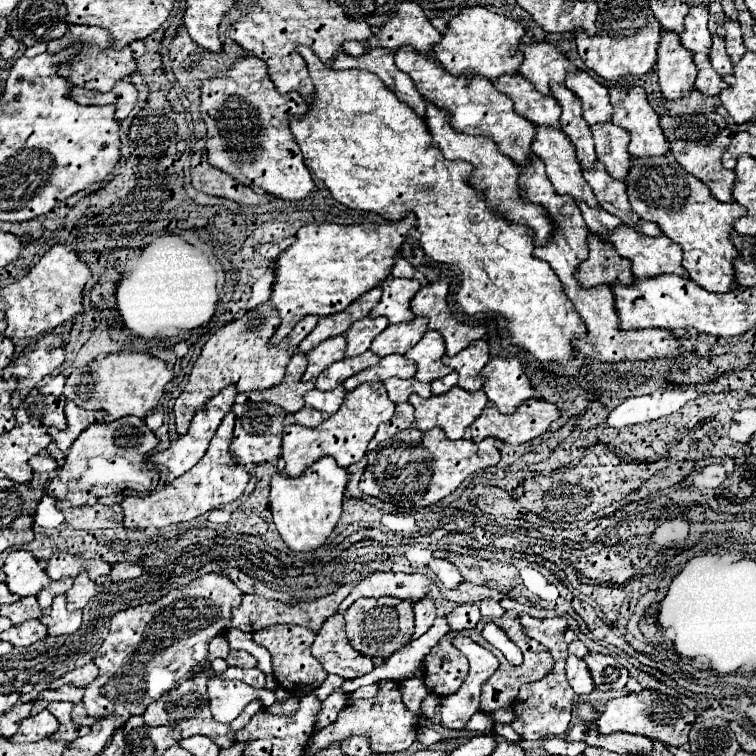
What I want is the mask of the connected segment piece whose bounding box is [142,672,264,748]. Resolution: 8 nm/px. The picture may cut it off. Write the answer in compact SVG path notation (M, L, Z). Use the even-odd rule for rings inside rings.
M204 672L184 680L184 684L180 684L178 688L174 688L172 692L164 694L160 700L152 702L146 712L142 714L144 716L144 722L148 726L170 726L170 728L180 728L182 736L184 738L190 738L194 734L206 734L212 742L216 742L220 748L228 748L234 744L234 734L244 728L248 724L248 720L260 712L264 706L260 704L260 700L254 700L252 704L248 704L242 714L232 722L232 724L218 724L212 714L210 714L210 708L208 708L208 694L206 694L206 686L208 686L208 676Z

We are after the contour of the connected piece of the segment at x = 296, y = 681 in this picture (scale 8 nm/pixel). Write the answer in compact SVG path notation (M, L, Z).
M274 624L272 628L262 628L260 632L254 632L252 636L254 636L254 640L256 640L260 646L264 646L264 648L270 652L270 656L272 656L272 666L274 666L274 678L276 678L276 682L278 682L282 688L286 688L290 694L304 696L306 690L316 690L316 688L322 684L324 678L318 676L318 674L322 674L322 664L310 654L310 644L312 644L314 638L316 638L316 634L312 634L310 628L300 628L300 626L296 626L296 624L288 624L288 626L286 626L286 624Z

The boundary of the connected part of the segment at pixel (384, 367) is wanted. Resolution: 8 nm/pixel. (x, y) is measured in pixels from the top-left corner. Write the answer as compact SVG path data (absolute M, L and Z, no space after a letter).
M392 354L392 356L384 356L380 358L380 362L372 368L364 368L364 372L358 372L356 376L350 376L348 380L344 380L344 388L346 392L352 392L356 386L364 384L364 382L376 382L376 380L386 380L392 376L398 378L412 378L416 372L416 366L412 360L408 360L402 354Z

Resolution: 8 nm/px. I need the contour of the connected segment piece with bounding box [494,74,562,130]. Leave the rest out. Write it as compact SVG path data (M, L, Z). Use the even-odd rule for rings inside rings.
M520 74L516 76L500 76L500 80L494 82L494 86L512 98L514 110L528 118L534 124L550 126L560 130L560 104L556 104L556 98L544 96L536 92L534 84L524 80Z

